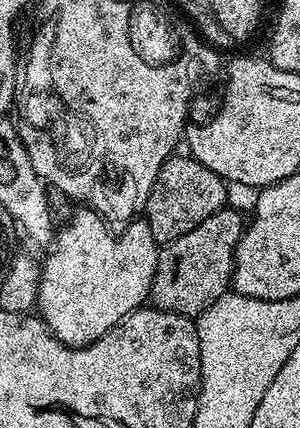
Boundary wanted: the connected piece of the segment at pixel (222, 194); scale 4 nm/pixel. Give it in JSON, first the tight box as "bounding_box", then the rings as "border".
{"bounding_box":[143,154,229,245],"border":[[[173,154],[158,170],[158,178],[144,204],[143,215],[150,226],[150,234],[154,234],[157,245],[169,244],[174,238],[182,238],[182,234],[190,234],[206,218],[216,215],[229,203],[229,185],[214,170],[202,166],[202,162],[193,160],[191,155]]]}

